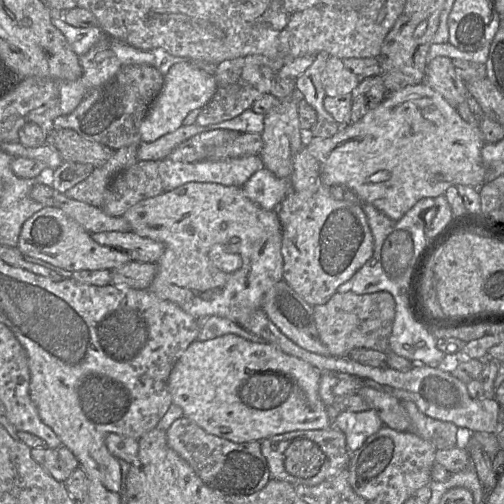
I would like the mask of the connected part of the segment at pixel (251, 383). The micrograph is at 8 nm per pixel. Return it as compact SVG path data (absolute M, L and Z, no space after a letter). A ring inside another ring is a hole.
M235 334L192 342L175 363L168 389L184 417L207 433L234 443L262 441L296 430L332 426L319 396L321 373L271 343L255 343Z

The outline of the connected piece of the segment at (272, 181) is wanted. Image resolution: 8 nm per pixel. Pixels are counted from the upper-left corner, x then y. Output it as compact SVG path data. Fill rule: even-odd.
M267 168L256 171L242 186L245 195L265 210L277 210L292 189L290 179L279 178Z

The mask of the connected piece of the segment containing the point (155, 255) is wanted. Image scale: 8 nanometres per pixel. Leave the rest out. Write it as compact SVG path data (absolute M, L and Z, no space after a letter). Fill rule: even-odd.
M98 232L91 234L100 245L109 246L126 252L132 261L157 263L164 253L164 245L150 238L129 232Z

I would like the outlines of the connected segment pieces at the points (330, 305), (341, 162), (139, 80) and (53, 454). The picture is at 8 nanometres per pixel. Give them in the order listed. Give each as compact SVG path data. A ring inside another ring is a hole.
M387 291L370 294L336 292L326 303L313 306L315 324L322 343L333 357L349 357L354 348L367 348L386 354L388 367L406 372L414 364L398 356L389 347L389 337L395 318L395 301Z
M422 82L388 93L386 98L376 108L370 110L362 119L356 123L342 125L340 130L330 138L318 138L307 135L305 147L319 163L320 179L323 185L327 187L345 185L354 191L362 202L372 204L392 220L399 220L420 199L426 197L436 198L443 195L450 186L466 185L479 189L485 183L486 170L481 156L481 149L484 144L485 142L479 126L473 126L465 122L457 112L457 109L451 106L441 94L433 90L425 82Z
M127 65L106 83L91 89L73 112L58 116L50 128L75 130L84 138L113 150L132 144L140 145L140 125L163 83L164 75L153 66Z
M65 446L56 449L32 448L31 456L55 480L64 482L78 468L79 462Z

